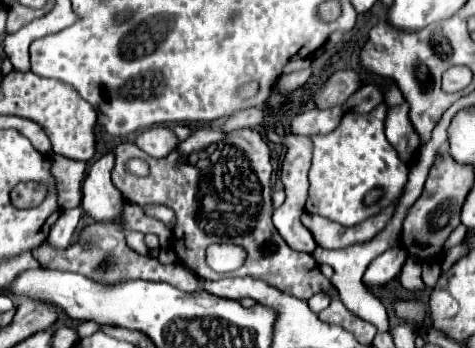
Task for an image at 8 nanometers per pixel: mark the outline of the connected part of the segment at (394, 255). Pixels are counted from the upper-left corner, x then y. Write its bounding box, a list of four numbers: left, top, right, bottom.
[363,246,407,288]

